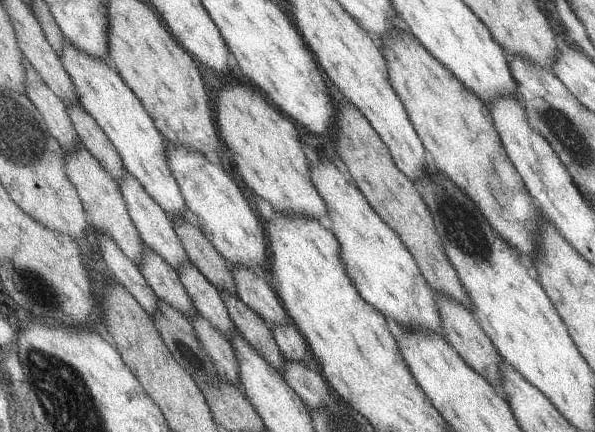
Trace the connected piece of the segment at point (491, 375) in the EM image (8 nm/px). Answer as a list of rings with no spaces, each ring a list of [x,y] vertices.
[[[441,296],[437,297],[437,307],[439,307],[441,325],[443,325],[443,331],[445,331],[444,338],[446,341],[454,348],[454,351],[463,361],[465,361],[466,365],[469,365],[471,369],[489,381],[491,387],[495,389],[495,392],[506,400],[507,395],[504,395],[503,379],[501,379],[502,358],[501,355],[499,355],[499,351],[495,348],[495,345],[491,342],[491,339],[487,337],[487,333],[479,326],[472,311],[461,307],[461,305],[455,303],[453,299],[447,299],[447,297]]]

